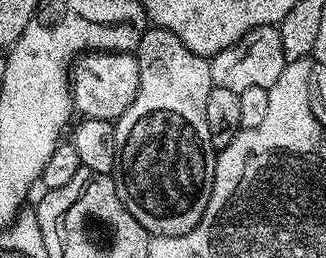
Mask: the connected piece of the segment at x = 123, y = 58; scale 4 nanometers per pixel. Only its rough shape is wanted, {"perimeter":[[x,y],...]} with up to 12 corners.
{"perimeter":[[87,52],[68,76],[87,120],[117,121],[140,86],[138,57]]}

